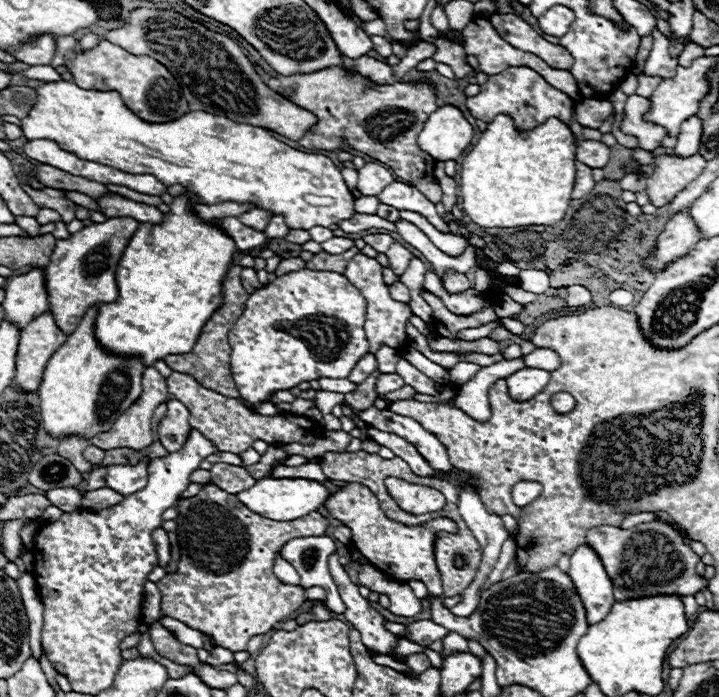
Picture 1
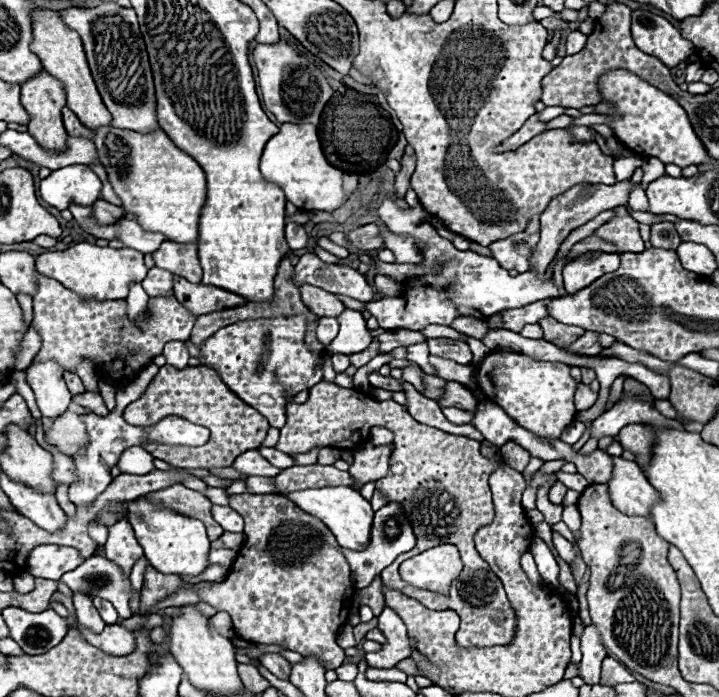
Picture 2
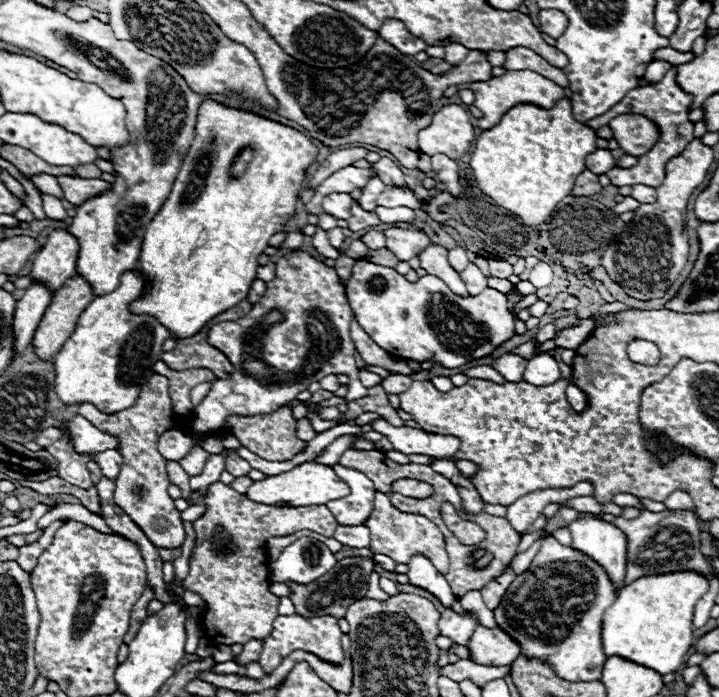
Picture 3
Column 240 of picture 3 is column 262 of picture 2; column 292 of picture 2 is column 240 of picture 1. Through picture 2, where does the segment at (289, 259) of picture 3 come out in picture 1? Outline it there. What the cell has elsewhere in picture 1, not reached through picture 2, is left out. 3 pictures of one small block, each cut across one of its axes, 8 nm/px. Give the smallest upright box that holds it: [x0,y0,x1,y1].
[228,268,368,404]

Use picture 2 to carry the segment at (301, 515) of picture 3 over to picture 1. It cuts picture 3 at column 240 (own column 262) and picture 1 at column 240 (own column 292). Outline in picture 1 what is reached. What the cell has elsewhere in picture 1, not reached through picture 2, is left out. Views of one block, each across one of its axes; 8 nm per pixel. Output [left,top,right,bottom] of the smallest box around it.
[158,484,328,652]

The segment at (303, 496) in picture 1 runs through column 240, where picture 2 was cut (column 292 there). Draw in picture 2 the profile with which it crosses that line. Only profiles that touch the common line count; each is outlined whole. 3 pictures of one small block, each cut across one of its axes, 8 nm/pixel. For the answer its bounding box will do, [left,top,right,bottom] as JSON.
[284,486,372,550]

